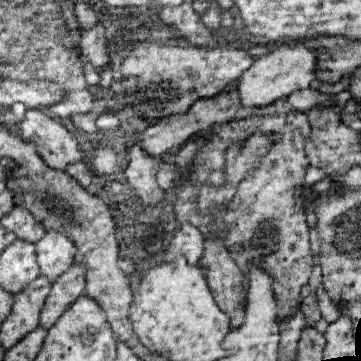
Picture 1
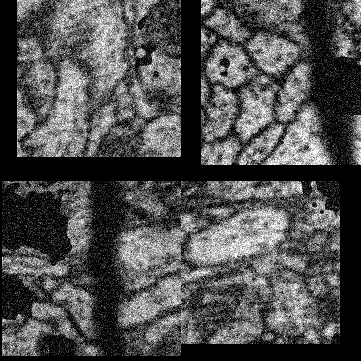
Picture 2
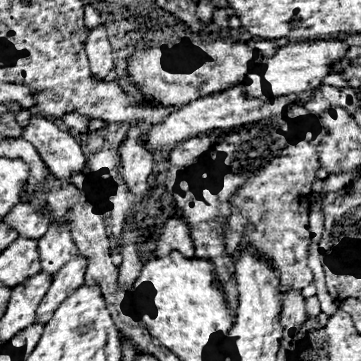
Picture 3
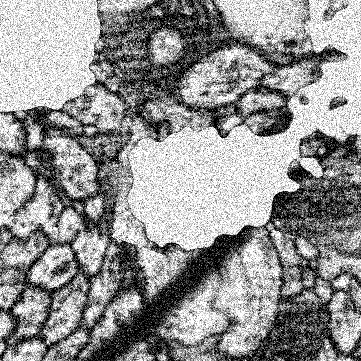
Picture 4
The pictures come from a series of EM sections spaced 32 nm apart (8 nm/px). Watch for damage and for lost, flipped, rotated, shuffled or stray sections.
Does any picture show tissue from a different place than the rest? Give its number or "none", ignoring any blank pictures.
none

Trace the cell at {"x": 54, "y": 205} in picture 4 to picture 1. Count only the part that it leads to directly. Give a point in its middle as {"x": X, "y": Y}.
{"x": 20, "y": 222}

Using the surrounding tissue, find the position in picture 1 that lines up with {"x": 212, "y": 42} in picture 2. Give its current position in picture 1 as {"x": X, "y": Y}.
{"x": 7, "y": 239}

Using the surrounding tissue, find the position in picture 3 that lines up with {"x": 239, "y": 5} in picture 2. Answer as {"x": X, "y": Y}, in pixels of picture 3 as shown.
{"x": 37, "y": 205}

